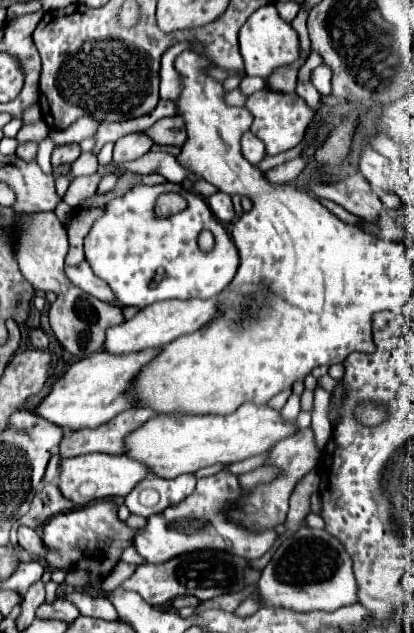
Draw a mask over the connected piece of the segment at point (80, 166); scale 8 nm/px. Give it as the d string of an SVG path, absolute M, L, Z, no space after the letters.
M83 153L75 163L73 163L73 177L77 175L89 175L89 173L95 173L97 171L97 155L95 153Z

